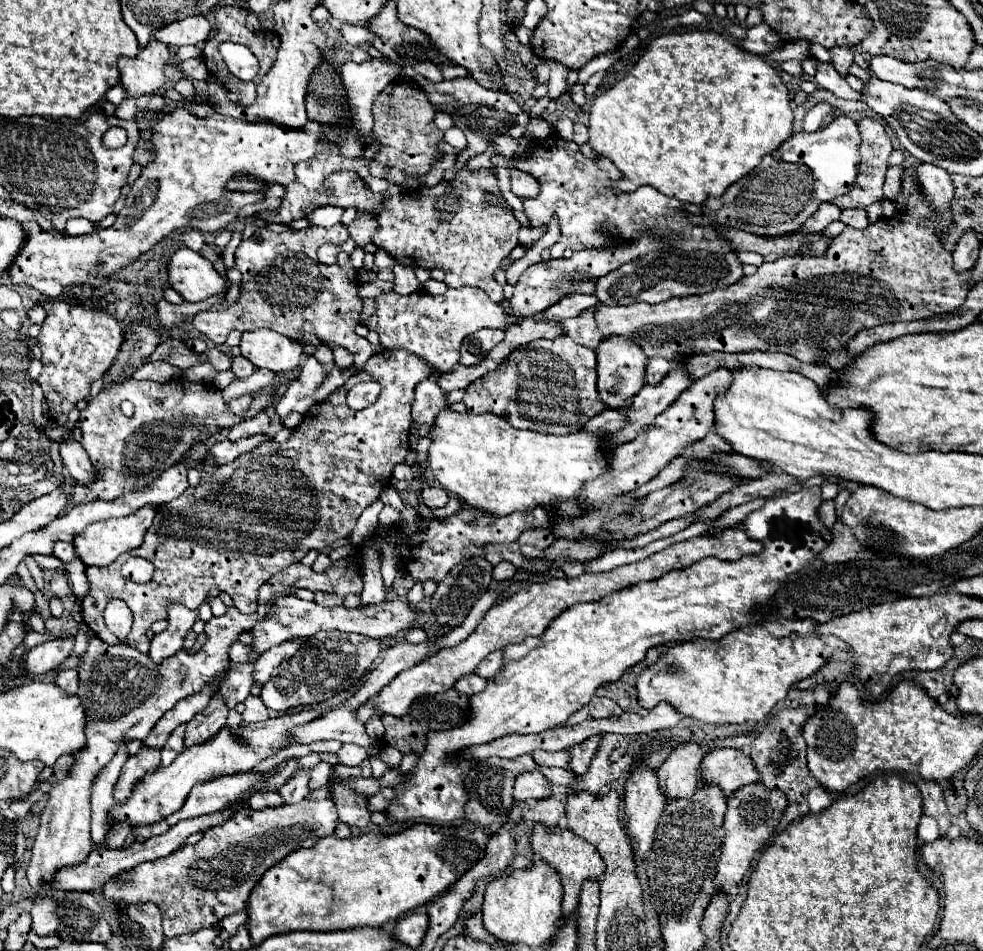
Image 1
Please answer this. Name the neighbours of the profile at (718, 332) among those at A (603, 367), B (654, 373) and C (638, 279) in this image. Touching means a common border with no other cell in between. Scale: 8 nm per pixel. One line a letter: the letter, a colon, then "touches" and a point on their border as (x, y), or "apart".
A: touches (631, 341)
B: touches (660, 357)
C: touches (672, 298)

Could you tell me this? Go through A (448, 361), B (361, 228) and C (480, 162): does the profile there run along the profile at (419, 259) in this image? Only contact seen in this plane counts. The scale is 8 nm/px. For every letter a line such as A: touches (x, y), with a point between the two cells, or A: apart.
A: touches (482, 290)
B: touches (376, 229)
C: touches (477, 170)

